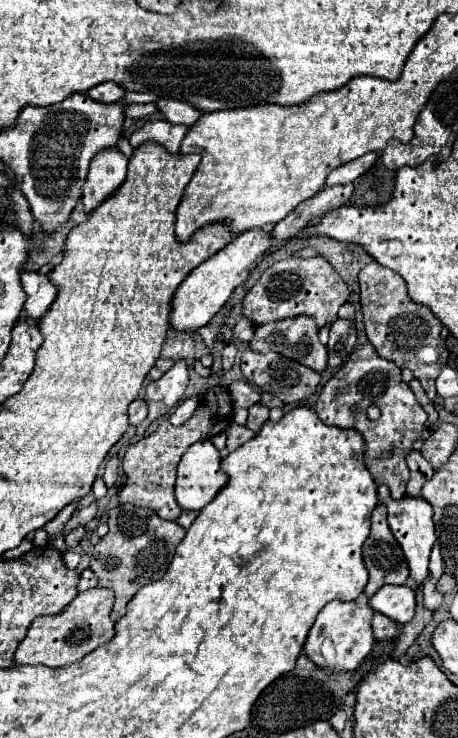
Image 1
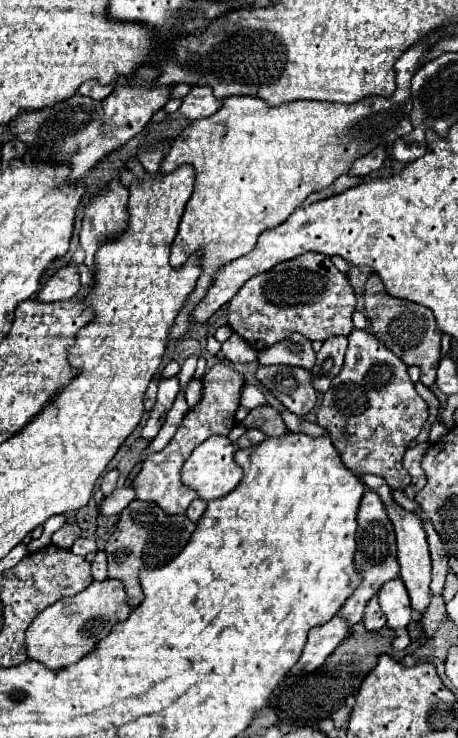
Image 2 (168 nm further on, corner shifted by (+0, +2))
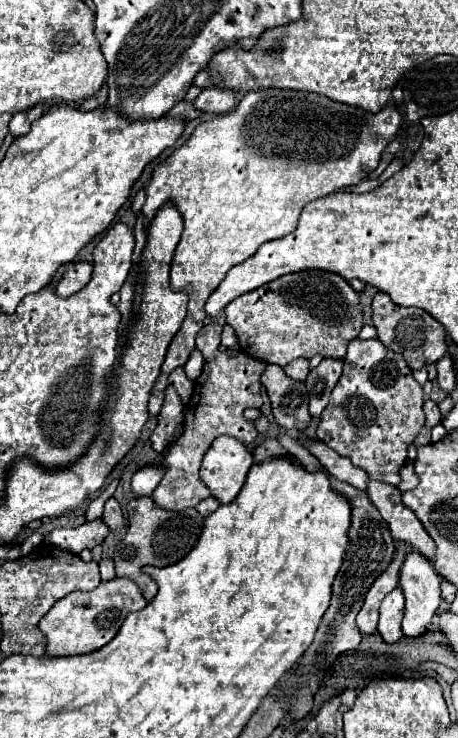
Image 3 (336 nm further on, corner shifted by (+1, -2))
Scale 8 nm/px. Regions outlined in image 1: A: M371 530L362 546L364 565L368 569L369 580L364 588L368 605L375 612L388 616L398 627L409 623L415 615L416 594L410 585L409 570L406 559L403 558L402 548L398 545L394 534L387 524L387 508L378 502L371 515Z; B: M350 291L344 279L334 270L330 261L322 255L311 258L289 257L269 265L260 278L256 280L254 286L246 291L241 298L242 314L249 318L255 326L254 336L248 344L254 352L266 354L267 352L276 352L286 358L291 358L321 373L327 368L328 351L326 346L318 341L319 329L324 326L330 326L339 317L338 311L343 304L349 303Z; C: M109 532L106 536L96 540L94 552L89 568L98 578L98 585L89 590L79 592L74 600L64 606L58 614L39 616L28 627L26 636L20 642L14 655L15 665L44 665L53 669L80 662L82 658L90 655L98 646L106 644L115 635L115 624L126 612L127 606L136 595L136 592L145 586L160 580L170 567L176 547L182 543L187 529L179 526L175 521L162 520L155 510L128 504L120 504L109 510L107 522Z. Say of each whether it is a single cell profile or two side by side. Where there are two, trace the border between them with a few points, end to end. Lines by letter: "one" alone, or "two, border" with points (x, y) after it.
A: two, border (408, 583), (386, 583), (368, 598)
B: two, border (255, 327), (261, 323), (298, 315), (307, 315), (313, 319), (318, 329)
C: two, border (96, 585), (108, 587), (113, 592), (114, 601), (110, 616), (115, 621)

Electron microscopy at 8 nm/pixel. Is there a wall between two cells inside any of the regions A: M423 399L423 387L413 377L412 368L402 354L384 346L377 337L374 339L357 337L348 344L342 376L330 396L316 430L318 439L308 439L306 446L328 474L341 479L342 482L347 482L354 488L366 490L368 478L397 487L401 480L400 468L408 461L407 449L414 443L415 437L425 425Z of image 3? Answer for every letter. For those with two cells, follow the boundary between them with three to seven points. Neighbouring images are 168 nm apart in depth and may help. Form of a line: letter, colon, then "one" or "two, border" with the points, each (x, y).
A: two, border (318, 439), (339, 455), (346, 457), (354, 465), (360, 467), (368, 477)

